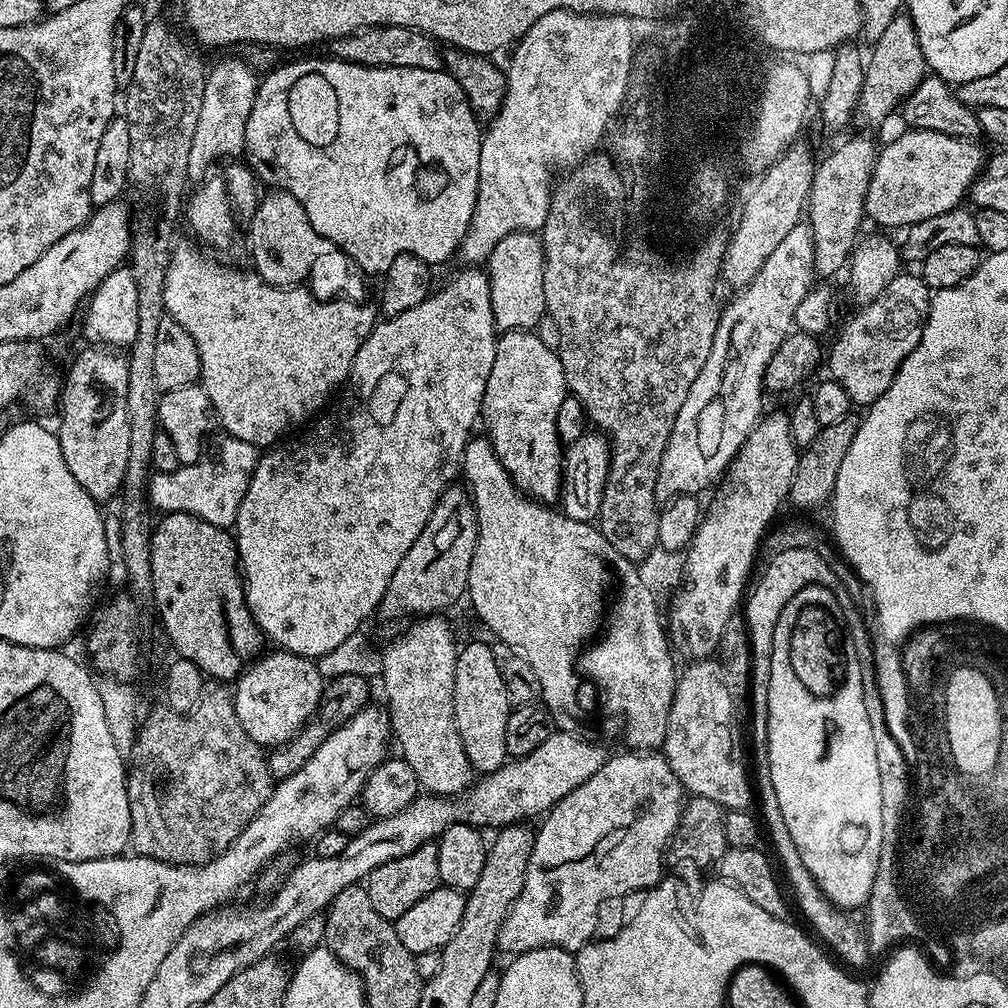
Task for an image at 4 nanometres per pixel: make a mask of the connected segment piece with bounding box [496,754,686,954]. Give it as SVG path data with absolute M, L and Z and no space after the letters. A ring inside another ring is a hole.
M609 755L598 774L566 794L566 798L559 800L543 817L544 825L536 832L522 894L518 894L498 930L496 946L501 953L519 954L535 948L562 948L575 954L597 935L600 907L607 900L616 900L627 892L643 893L660 883L664 847L681 827L686 793L663 755L628 755L632 756Z

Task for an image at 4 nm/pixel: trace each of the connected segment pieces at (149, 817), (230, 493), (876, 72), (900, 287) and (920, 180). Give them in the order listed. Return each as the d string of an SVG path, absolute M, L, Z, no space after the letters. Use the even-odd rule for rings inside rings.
M235 703L228 704L208 704L193 708L190 712L173 712L167 706L161 706L157 712L152 712L148 716L148 721L139 725L136 733L136 744L130 755L130 769L127 771L128 777L128 805L130 806L130 818L132 819L131 847L138 850L139 855L149 856L155 860L160 860L164 864L191 864L193 866L209 864L216 856L227 852L233 842L242 834L243 830L259 813L263 810L264 804L272 797L274 789L274 777L268 766L268 756L265 749L242 730L242 722L238 722ZM200 731L204 731L204 736L208 739L208 749L205 750L200 745Z
M231 438L225 441L220 448L220 460L204 458L199 464L185 464L176 472L156 472L146 485L146 496L151 507L161 508L159 511L164 514L188 512L219 528L231 529L238 518L242 498L252 480L252 471L256 469L261 453L255 444Z
M901 12L886 26L885 33L875 41L873 48L872 58L869 57L865 65L862 89L855 108L857 117L860 116L868 124L882 121L895 107L897 109L928 72L917 32L907 13Z
M901 274L864 308L844 329L832 344L832 353L827 353L827 375L837 380L850 394L853 405L871 406L889 388L902 366L902 362L918 346L922 330L928 318L930 289L919 274Z
M904 130L885 148L881 147L876 154L876 164L872 167L872 177L868 183L864 198L864 214L870 221L877 220L884 228L907 229L910 224L917 224L926 218L946 214L946 210L961 207L960 200L969 195L971 186L986 163L986 152L979 148L979 143L954 138L937 132L917 132Z

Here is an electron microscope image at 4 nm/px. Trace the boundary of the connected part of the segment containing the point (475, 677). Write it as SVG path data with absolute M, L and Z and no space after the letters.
M468 644L465 648L463 645L457 651L454 670L454 718L462 746L477 773L498 770L509 759L506 750L509 711L506 682L502 682L502 674L498 674L498 666L494 666L492 644Z

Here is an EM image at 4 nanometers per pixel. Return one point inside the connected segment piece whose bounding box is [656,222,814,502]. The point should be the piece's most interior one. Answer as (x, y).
(724, 404)

